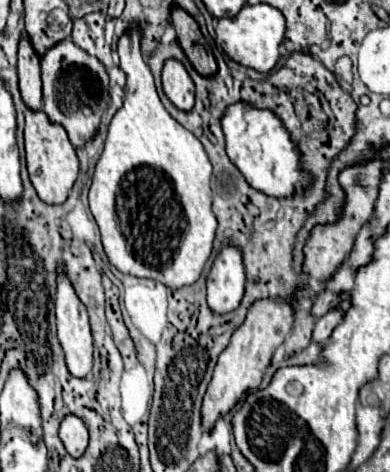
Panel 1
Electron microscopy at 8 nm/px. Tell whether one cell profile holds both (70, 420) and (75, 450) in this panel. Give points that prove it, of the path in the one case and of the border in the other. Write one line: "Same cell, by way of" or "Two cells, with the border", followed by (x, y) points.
Same cell, by way of (71, 436)

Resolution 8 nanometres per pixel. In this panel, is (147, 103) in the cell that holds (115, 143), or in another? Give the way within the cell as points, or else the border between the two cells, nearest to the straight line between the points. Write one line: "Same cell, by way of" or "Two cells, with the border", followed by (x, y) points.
Same cell, by way of (120, 129)

